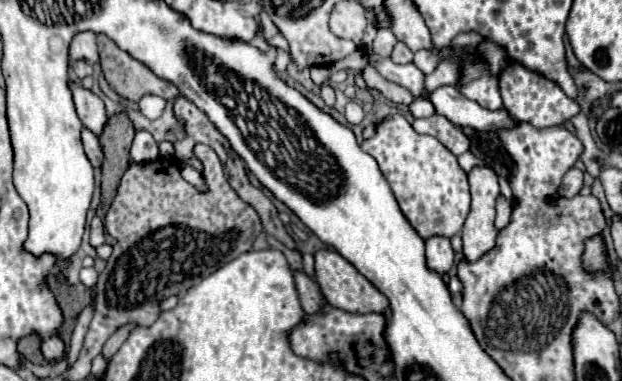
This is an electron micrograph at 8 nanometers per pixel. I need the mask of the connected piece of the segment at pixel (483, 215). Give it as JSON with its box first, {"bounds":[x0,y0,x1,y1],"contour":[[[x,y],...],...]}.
{"bounds":[462,166,501,262],"contour":[[[475,166],[469,172],[469,186],[471,212],[462,228],[462,251],[469,262],[475,262],[495,246],[495,202],[501,192],[499,178],[489,166]]]}

